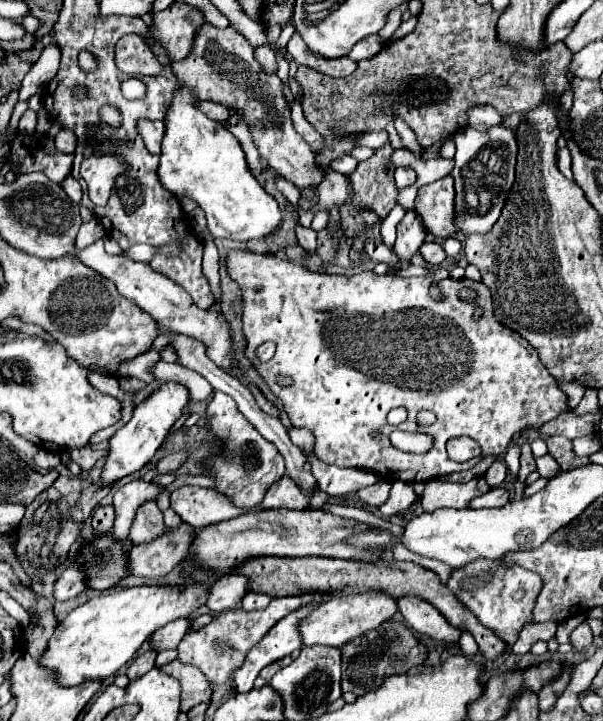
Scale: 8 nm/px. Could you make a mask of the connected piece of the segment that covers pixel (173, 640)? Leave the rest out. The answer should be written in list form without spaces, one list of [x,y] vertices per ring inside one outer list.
[[[175,619],[173,623],[167,623],[165,627],[157,629],[155,635],[151,637],[151,649],[153,651],[165,651],[165,649],[175,649],[179,641],[185,637],[191,621],[189,619]]]

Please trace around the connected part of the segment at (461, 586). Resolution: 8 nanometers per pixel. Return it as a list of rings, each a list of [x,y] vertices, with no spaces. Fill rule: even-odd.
[[[475,559],[461,569],[455,569],[447,581],[447,587],[471,609],[477,619],[497,631],[497,635],[513,645],[521,633],[521,629],[533,621],[533,603],[541,591],[541,577],[533,571],[525,571],[523,567],[503,569],[501,563],[491,559]]]

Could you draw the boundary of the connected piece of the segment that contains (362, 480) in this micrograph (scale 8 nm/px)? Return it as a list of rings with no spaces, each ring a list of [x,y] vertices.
[[[313,454],[309,463],[319,489],[329,495],[349,495],[349,493],[359,491],[361,487],[369,487],[379,481],[375,473],[361,471],[361,469],[339,469],[335,465],[325,465]]]

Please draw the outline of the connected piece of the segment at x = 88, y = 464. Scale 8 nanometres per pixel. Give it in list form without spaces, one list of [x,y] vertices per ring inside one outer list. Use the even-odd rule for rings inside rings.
[[[90,446],[79,447],[79,449],[73,449],[73,451],[67,451],[67,455],[71,459],[75,459],[83,471],[89,471],[93,469],[93,465],[97,463],[97,459],[101,457],[106,457],[107,450],[93,450]]]

